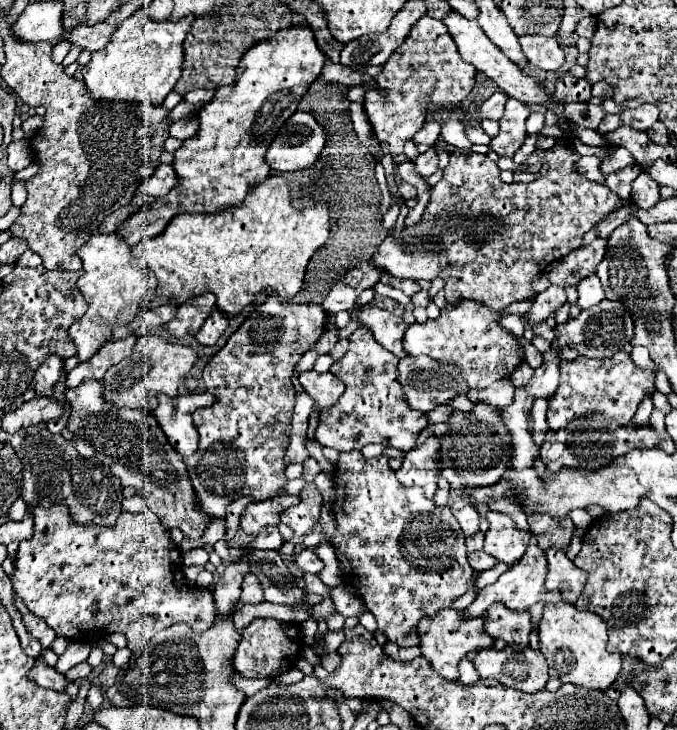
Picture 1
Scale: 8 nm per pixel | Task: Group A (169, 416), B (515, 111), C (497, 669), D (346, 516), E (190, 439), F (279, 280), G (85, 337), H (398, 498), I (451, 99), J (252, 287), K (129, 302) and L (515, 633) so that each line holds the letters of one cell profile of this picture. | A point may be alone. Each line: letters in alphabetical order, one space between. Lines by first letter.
A E
B
C
D H
F J
G K
I
L

